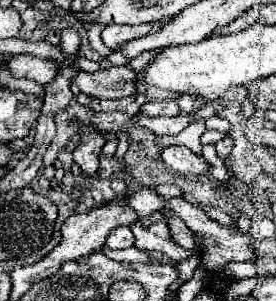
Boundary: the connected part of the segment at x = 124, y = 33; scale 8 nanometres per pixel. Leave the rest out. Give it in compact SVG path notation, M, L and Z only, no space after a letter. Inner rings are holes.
M159 20L155 24L137 24L137 26L121 26L121 24L109 24L105 26L101 40L109 50L119 50L119 46L127 44L127 40L135 40L139 36L147 36L147 32L155 32L155 28L161 28L165 20Z

